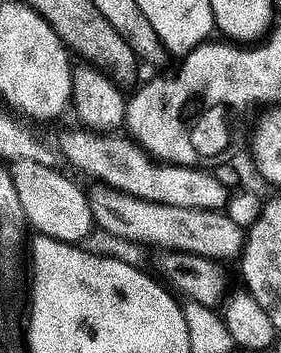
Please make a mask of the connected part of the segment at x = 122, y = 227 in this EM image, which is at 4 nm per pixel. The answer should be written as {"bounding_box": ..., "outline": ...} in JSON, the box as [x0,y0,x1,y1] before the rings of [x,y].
{"bounding_box":[88,188,245,263],"outline":[[[96,188],[98,190],[93,193],[89,193],[88,204],[90,206],[90,212],[92,213],[92,221],[95,223],[97,227],[105,234],[112,234],[116,239],[123,240],[124,238],[128,242],[141,242],[144,246],[157,246],[157,251],[160,252],[175,252],[178,254],[192,254],[195,258],[207,258],[209,260],[215,260],[217,263],[220,262],[228,262],[231,258],[234,260],[239,259],[242,254],[242,247],[245,243],[245,235],[242,233],[242,228],[238,224],[234,224],[234,220],[230,220],[228,218],[227,213],[208,213],[206,211],[198,211],[198,210],[187,210],[186,208],[178,208],[178,207],[168,207],[163,206],[160,203],[152,203],[152,202],[143,202],[141,199],[132,198],[130,195],[122,194],[116,190],[111,190],[107,188]]]}

